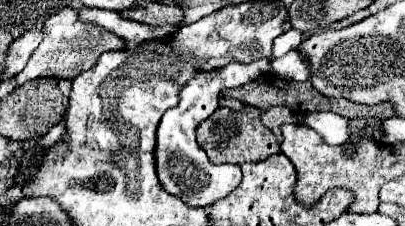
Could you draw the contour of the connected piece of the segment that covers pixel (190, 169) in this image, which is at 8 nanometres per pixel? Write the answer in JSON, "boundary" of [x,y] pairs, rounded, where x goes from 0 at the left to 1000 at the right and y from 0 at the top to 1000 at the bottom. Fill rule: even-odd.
{"boundary":[[[627,270],[617,288],[593,288],[593,279],[568,279],[548,305],[499,314],[499,332],[484,332],[479,358],[469,358],[459,385],[449,385],[449,438],[440,473],[415,482],[400,509],[400,535],[390,553],[390,650],[385,650],[385,721],[390,721],[390,783],[400,783],[400,819],[410,845],[425,863],[440,863],[459,907],[469,916],[514,916],[533,898],[538,881],[553,881],[568,863],[593,792],[593,739],[588,730],[528,730],[519,704],[504,686],[484,624],[484,571],[489,553],[523,509],[538,473],[538,420],[548,394],[578,394],[588,376],[607,376],[627,358],[637,332],[667,314],[667,270]]]}

